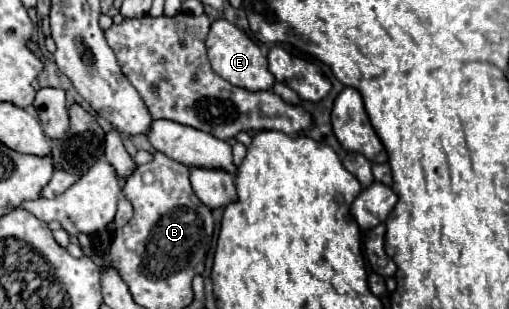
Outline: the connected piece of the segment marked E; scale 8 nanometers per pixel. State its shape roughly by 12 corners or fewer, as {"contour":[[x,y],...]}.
{"contour":[[215,20],[207,54],[223,80],[249,92],[275,76],[259,46],[235,24]]}

